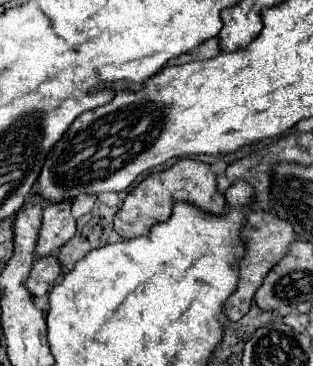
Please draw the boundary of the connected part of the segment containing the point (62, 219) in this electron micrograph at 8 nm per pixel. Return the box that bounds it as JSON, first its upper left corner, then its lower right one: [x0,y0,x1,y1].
[35,202,75,258]

